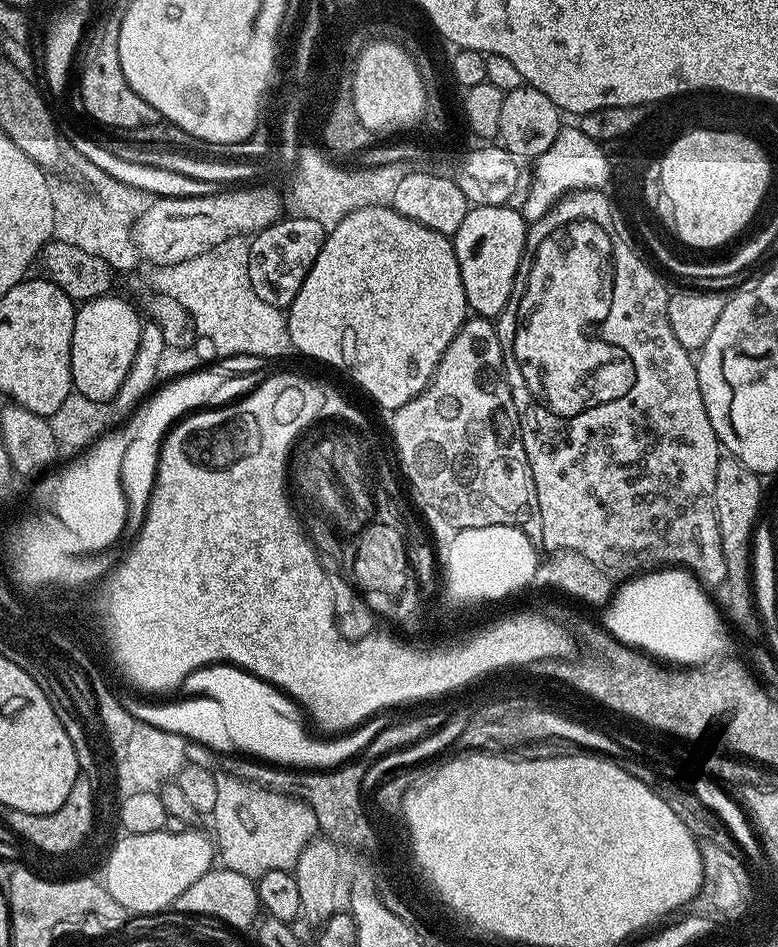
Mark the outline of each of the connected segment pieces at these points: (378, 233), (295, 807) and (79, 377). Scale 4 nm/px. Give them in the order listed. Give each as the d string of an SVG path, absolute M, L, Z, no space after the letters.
M379 204L346 214L346 218L338 222L338 226L330 229L324 237L324 245L310 274L306 274L306 282L302 282L302 290L298 290L294 302L286 310L286 315L293 349L301 357L308 357L313 362L321 360L324 364L341 368L374 403L381 404L382 407L388 408L387 410L395 410L406 406L406 402L413 400L431 382L442 354L446 354L446 346L454 342L458 330L464 321L469 319L470 309L466 302L466 290L462 286L462 274L458 270L458 258L454 254L451 239L438 234L438 230L430 230L430 226L422 226L422 222L414 222L398 214L387 204Z
M235 774L217 775L216 782L218 790L210 820L216 823L214 840L223 867L253 878L270 870L295 869L302 850L320 832L318 818L314 818L314 810L307 802L272 788L261 788Z
M117 294L83 301L76 309L70 346L72 386L88 399L112 402L130 372L138 349L142 317Z

